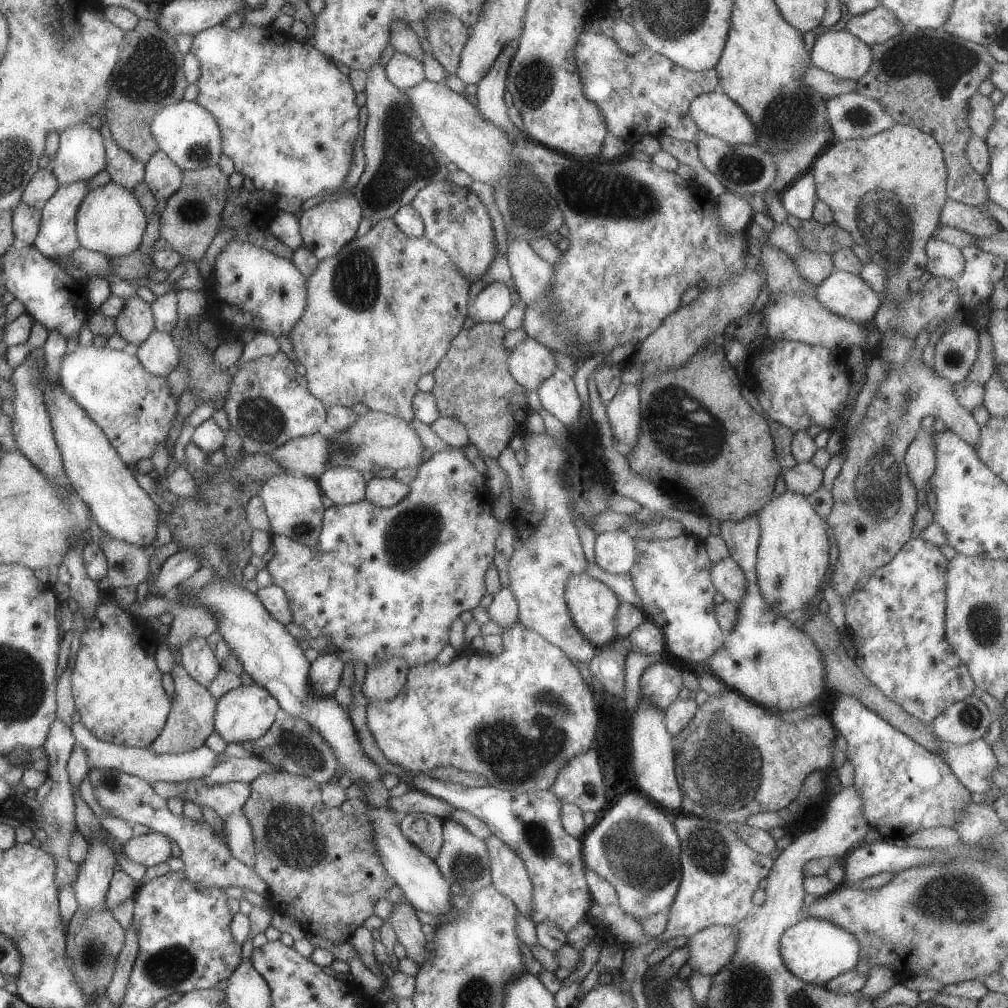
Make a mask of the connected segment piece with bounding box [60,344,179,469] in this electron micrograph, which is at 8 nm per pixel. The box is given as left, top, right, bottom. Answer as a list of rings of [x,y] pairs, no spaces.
[[[93,344],[79,345],[77,350],[68,352],[63,357],[60,386],[102,430],[126,465],[135,469],[135,464],[141,459],[150,459],[158,446],[165,447],[172,420],[176,418],[179,399],[171,394],[167,378],[151,375],[144,369],[137,356],[111,350],[107,346],[98,348]]]

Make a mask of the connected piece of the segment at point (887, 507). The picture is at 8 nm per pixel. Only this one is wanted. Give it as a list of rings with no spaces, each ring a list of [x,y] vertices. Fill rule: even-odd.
[[[895,329],[882,334],[881,348],[877,346],[875,355],[887,363],[889,373],[879,385],[879,390],[871,396],[870,405],[865,410],[865,415],[860,418],[859,425],[853,433],[845,432],[844,450],[846,461],[835,479],[831,491],[834,498],[832,513],[828,516],[827,524],[832,528],[838,542],[838,562],[836,571],[832,576],[834,591],[842,599],[849,598],[854,590],[861,587],[874,570],[885,566],[911,540],[914,533],[914,516],[919,508],[917,502],[918,490],[908,477],[905,457],[914,438],[922,430],[921,422],[925,417],[931,416],[942,420],[949,430],[959,438],[974,446],[980,439],[980,426],[974,416],[956,398],[954,385],[946,378],[938,375],[936,370],[924,364],[922,357],[915,353],[915,339]]]

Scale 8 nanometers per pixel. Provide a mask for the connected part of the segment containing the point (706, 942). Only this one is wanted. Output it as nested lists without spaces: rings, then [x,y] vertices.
[[[710,926],[690,937],[687,964],[693,972],[712,977],[732,959],[736,949],[735,928]]]

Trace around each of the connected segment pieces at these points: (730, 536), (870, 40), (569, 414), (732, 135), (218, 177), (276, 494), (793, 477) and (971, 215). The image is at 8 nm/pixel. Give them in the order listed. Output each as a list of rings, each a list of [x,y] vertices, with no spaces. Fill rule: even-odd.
[[[757,515],[744,518],[739,522],[720,521],[720,536],[728,546],[732,560],[744,572],[747,592],[737,606],[737,618],[732,631],[726,634],[723,644],[713,653],[706,664],[707,670],[728,688],[736,690],[754,703],[776,713],[818,704],[825,686],[825,667],[814,642],[793,624],[795,619],[779,615],[765,602],[757,576],[758,548],[760,539],[759,519]]]
[[[881,5],[871,12],[853,15],[844,28],[870,47],[875,43],[887,42],[888,39],[908,29],[900,25],[895,17]]]
[[[557,367],[554,373],[541,383],[541,386],[537,389],[537,393],[542,402],[542,407],[559,421],[562,421],[564,425],[572,426],[580,418],[583,402],[578,395],[574,378],[568,376],[564,370]]]
[[[720,89],[693,99],[690,115],[701,134],[730,145],[758,145],[754,122]]]
[[[219,165],[197,169],[196,171],[184,171],[182,187],[167,200],[166,209],[161,213],[160,235],[175,252],[194,262],[202,261],[210,244],[219,231],[221,212],[228,202],[230,190],[229,177],[222,172]]]
[[[281,473],[272,476],[261,489],[259,498],[271,523],[272,535],[283,535],[299,544],[316,547],[323,530],[324,494],[318,480],[296,473]]]
[[[811,461],[797,463],[792,469],[784,470],[786,488],[808,497],[823,486],[823,472]]]
[[[947,199],[941,207],[939,223],[942,227],[956,228],[976,237],[994,235],[1002,230],[992,216],[986,217],[974,206],[967,206],[951,199]]]

